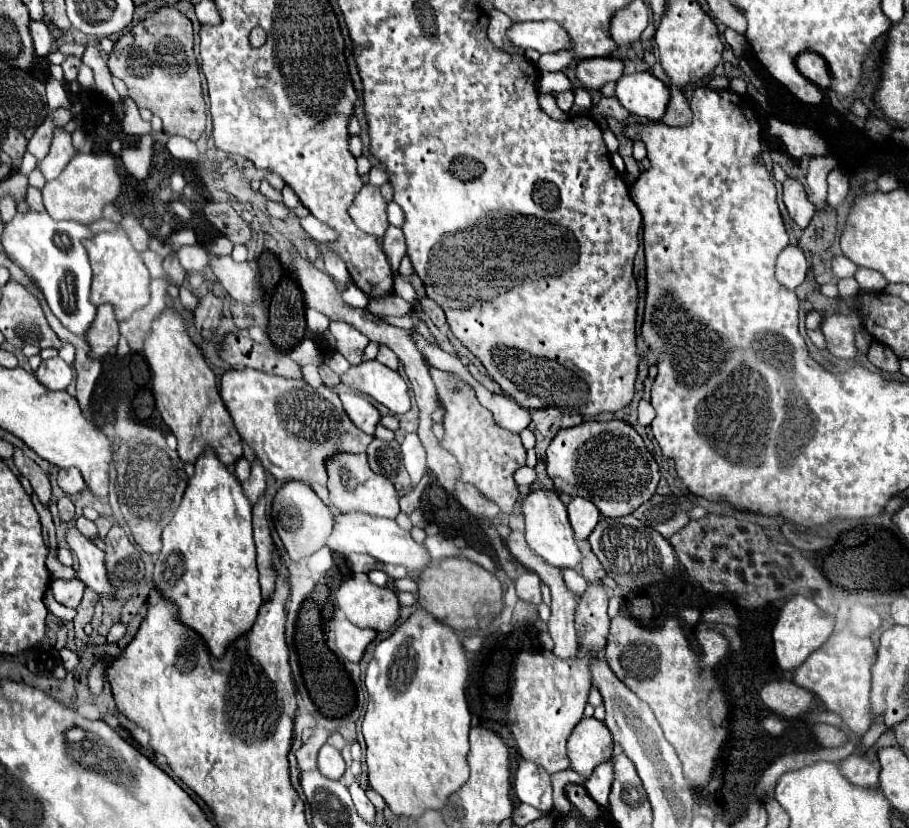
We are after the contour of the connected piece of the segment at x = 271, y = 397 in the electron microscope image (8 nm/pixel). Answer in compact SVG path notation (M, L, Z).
M231 369L221 377L221 399L229 409L239 435L249 443L257 459L261 459L261 465L281 481L303 481L327 487L327 461L339 453L365 453L367 445L373 441L371 435L365 435L353 425L339 395L325 385L313 389L303 379L285 379L257 369Z

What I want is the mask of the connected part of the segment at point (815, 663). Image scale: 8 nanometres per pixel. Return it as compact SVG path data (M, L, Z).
M845 627L839 633L831 635L829 641L823 647L819 647L819 651L809 655L805 663L801 663L795 669L793 681L799 687L815 693L827 705L827 709L839 713L855 735L863 735L869 731L873 723L871 701L869 701L873 663L875 663L875 647L871 639L857 637L849 633Z

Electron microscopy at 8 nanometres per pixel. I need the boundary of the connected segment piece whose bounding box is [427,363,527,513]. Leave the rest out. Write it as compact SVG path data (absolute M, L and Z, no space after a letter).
M429 363L427 367L435 383L439 403L445 411L443 415L445 435L443 439L439 439L439 445L459 461L459 467L461 467L459 481L471 483L473 487L477 487L481 495L497 503L503 513L511 513L519 503L519 489L513 481L513 473L519 467L523 467L527 459L525 447L519 435L505 431L495 423L493 413L477 401L475 389L467 381L463 381L455 373L435 369Z

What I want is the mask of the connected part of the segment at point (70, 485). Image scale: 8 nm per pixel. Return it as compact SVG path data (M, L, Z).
M61 469L57 483L67 495L75 495L85 489L85 481L83 481L83 475L79 469Z

